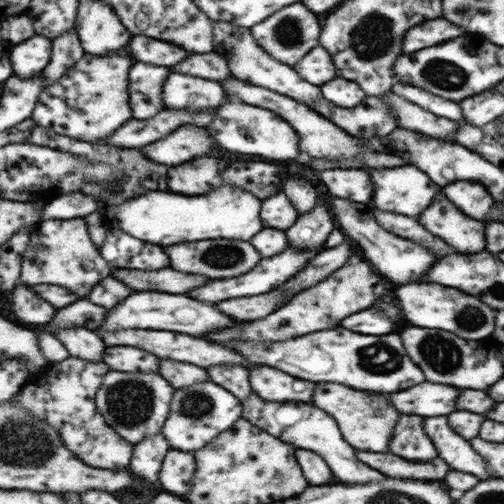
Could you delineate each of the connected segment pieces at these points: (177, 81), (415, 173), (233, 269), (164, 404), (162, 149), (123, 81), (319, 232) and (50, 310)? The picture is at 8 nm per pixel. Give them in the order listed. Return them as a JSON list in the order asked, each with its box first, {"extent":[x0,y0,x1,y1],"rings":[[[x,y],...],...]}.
[{"extent":[166,74,226,110],"rings":[[[174,74],[166,80],[166,106],[180,108],[180,110],[208,110],[220,107],[225,102],[226,92],[218,82],[188,76],[188,74]]]},{"extent":[372,165,440,216],"rings":[[[413,165],[400,168],[372,169],[374,206],[404,216],[418,216],[428,208],[440,188],[424,172]]]},{"extent":[166,240,260,278],"rings":[[[202,240],[198,244],[176,244],[176,246],[168,246],[166,254],[170,256],[174,270],[188,272],[188,274],[204,274],[210,278],[240,276],[252,270],[260,262],[258,250],[254,250],[250,242],[242,242],[242,240]]]},{"extent":[96,370,175,446],"rings":[[[109,370],[102,380],[96,396],[97,409],[116,434],[132,446],[160,434],[170,412],[170,401],[175,391],[165,377],[159,372],[131,373]]]},{"extent":[144,126,216,166],"rings":[[[180,126],[170,136],[156,140],[152,144],[154,148],[144,146],[144,154],[154,162],[176,166],[196,156],[206,156],[214,144],[216,140],[210,136],[210,132],[196,126]]]},{"extent":[32,48,134,142],"rings":[[[126,48],[106,56],[84,53],[57,80],[62,88],[54,88],[53,84],[44,88],[44,94],[50,96],[50,102],[38,104],[38,112],[34,112],[32,120],[38,126],[50,128],[56,134],[70,136],[74,140],[98,142],[102,138],[109,138],[116,128],[124,126],[132,119],[132,101],[128,100],[128,82],[131,82],[131,78],[128,74],[134,61],[133,57],[130,60]]]},{"extent":[286,200,334,250],"rings":[[[318,200],[318,204],[310,212],[302,214],[294,222],[294,226],[286,230],[286,234],[288,234],[288,242],[292,248],[312,250],[312,248],[318,248],[332,230],[334,230],[334,218],[326,202]]]},{"extent":[11,285,55,325],"rings":[[[16,285],[13,289],[11,310],[19,318],[19,323],[46,325],[55,315],[55,309],[34,292],[32,285]]]}]

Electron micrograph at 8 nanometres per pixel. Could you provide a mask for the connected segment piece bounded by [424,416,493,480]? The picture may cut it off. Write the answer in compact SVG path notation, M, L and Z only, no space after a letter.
M446 416L426 418L424 432L434 442L438 456L450 464L452 470L466 472L477 476L480 480L490 480L493 474L488 470L482 456L472 450L468 440L458 436L450 426Z

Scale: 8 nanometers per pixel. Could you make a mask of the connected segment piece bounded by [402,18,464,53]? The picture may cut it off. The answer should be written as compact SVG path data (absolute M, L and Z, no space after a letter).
M442 18L424 22L424 24L421 22L406 31L402 41L402 50L404 53L418 52L423 48L436 46L462 35L464 35L462 28L450 24L448 20L442 20Z

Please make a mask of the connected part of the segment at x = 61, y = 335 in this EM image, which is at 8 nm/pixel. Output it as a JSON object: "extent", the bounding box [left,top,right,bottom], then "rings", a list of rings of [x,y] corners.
{"extent":[55,327,106,362],"rings":[[[68,327],[58,329],[55,337],[62,342],[70,357],[78,357],[90,362],[100,362],[104,360],[106,344],[101,336],[96,336],[94,331],[86,328]]]}

